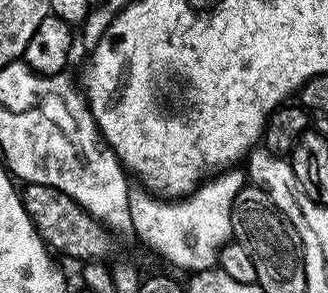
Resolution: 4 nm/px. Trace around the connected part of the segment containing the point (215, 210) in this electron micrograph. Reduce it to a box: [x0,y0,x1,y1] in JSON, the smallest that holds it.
[129,172,241,272]

